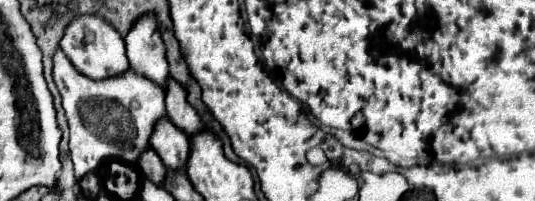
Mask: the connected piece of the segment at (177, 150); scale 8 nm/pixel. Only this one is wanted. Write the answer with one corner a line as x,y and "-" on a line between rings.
160,120
152,134
152,148
162,158
164,166
170,170
186,170
186,160
190,158
190,140
178,132
170,120

